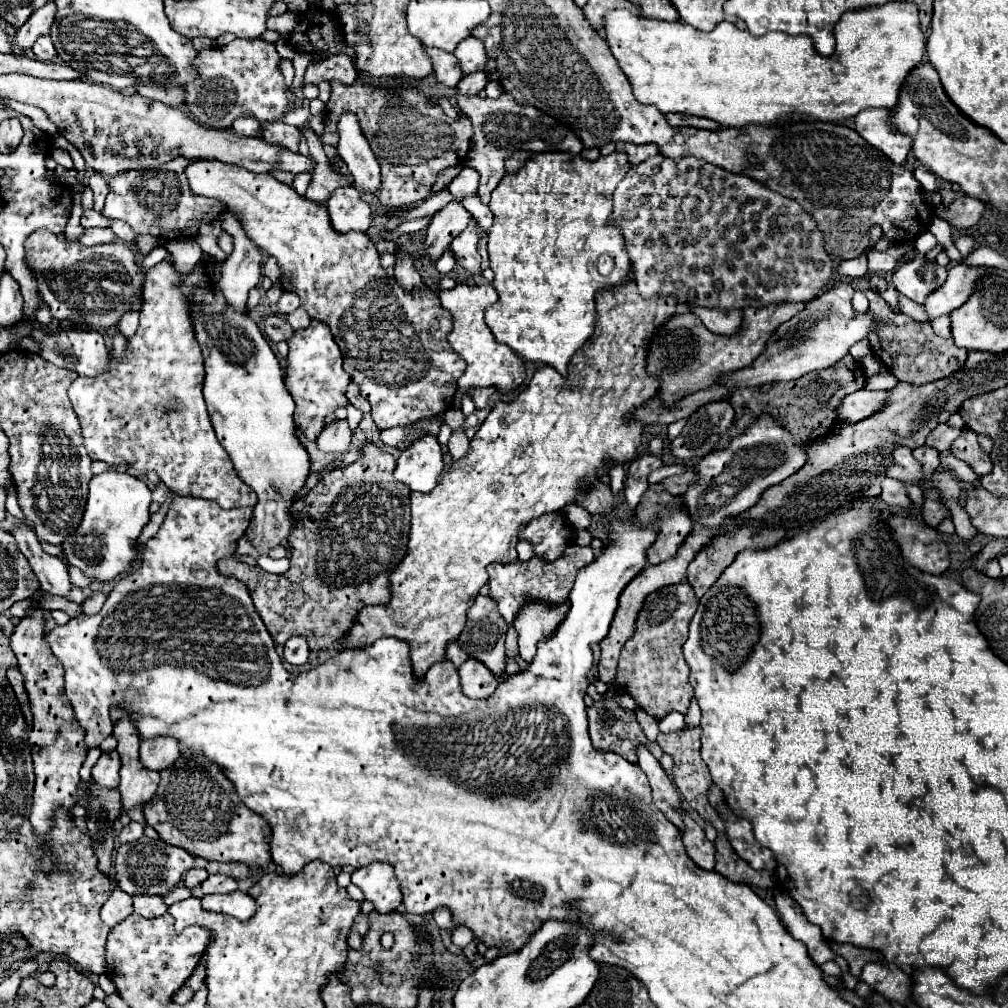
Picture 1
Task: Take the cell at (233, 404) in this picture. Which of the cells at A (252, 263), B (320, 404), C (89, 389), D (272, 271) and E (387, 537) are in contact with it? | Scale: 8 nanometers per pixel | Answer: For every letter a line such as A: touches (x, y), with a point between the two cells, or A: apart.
A: touches (228, 304)
B: touches (290, 395)
C: touches (205, 401)
D: apart
E: touches (271, 571)

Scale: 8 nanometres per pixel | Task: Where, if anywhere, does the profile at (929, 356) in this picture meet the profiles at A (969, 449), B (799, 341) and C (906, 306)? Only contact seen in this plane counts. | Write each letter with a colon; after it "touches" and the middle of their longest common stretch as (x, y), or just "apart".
A: apart
B: touches (875, 315)
C: touches (912, 318)

